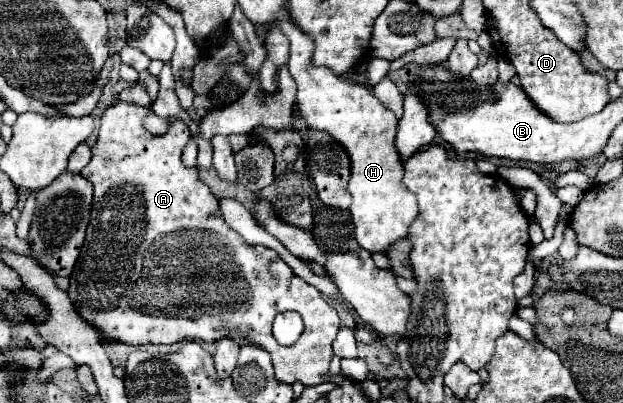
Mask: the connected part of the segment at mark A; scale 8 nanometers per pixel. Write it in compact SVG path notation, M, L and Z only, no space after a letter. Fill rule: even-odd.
M117 101L111 107L105 109L103 117L101 117L101 125L99 125L99 135L97 135L97 143L93 145L93 157L91 161L85 165L85 169L81 171L81 175L93 183L95 191L93 191L93 209L91 209L91 221L87 227L87 237L85 237L85 245L81 249L81 255L77 259L77 265L71 273L71 287L67 289L71 303L75 305L75 311L89 323L93 325L103 337L111 339L111 341L119 341L119 343L127 343L127 345L139 345L139 343L175 343L181 339L201 339L207 343L217 341L221 335L229 335L235 343L239 341L251 341L257 343L261 347L267 347L267 351L273 357L273 367L275 367L275 377L283 383L295 383L301 381L305 385L315 385L325 381L325 373L329 369L329 361L333 357L331 351L331 343L339 331L339 315L337 311L323 299L323 295L309 283L305 283L301 277L297 277L289 265L273 251L267 247L253 247L247 245L243 241L241 235L237 235L233 229L229 229L225 225L225 221L219 215L217 209L217 197L209 191L209 187L199 181L197 169L187 169L181 163L181 153L183 147L187 145L191 131L187 127L187 123L183 119L171 119L169 121L169 131L163 135L151 135L145 129L145 117L149 115L149 107L141 107L141 105L133 105L133 103L123 103ZM283 311L297 311L303 321L305 321L305 329L303 335L297 339L297 343L283 347L275 341L273 333L271 333L271 325L275 315L283 313Z

